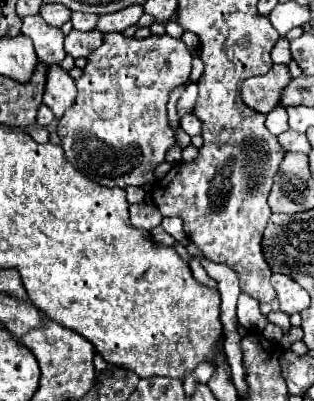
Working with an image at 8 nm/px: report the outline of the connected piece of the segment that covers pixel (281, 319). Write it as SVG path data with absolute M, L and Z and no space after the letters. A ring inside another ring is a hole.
M271 311L271 313L267 315L267 319L269 319L271 323L275 323L275 325L279 325L279 327L283 329L283 333L287 333L287 327L291 327L289 317L287 317L283 311Z

